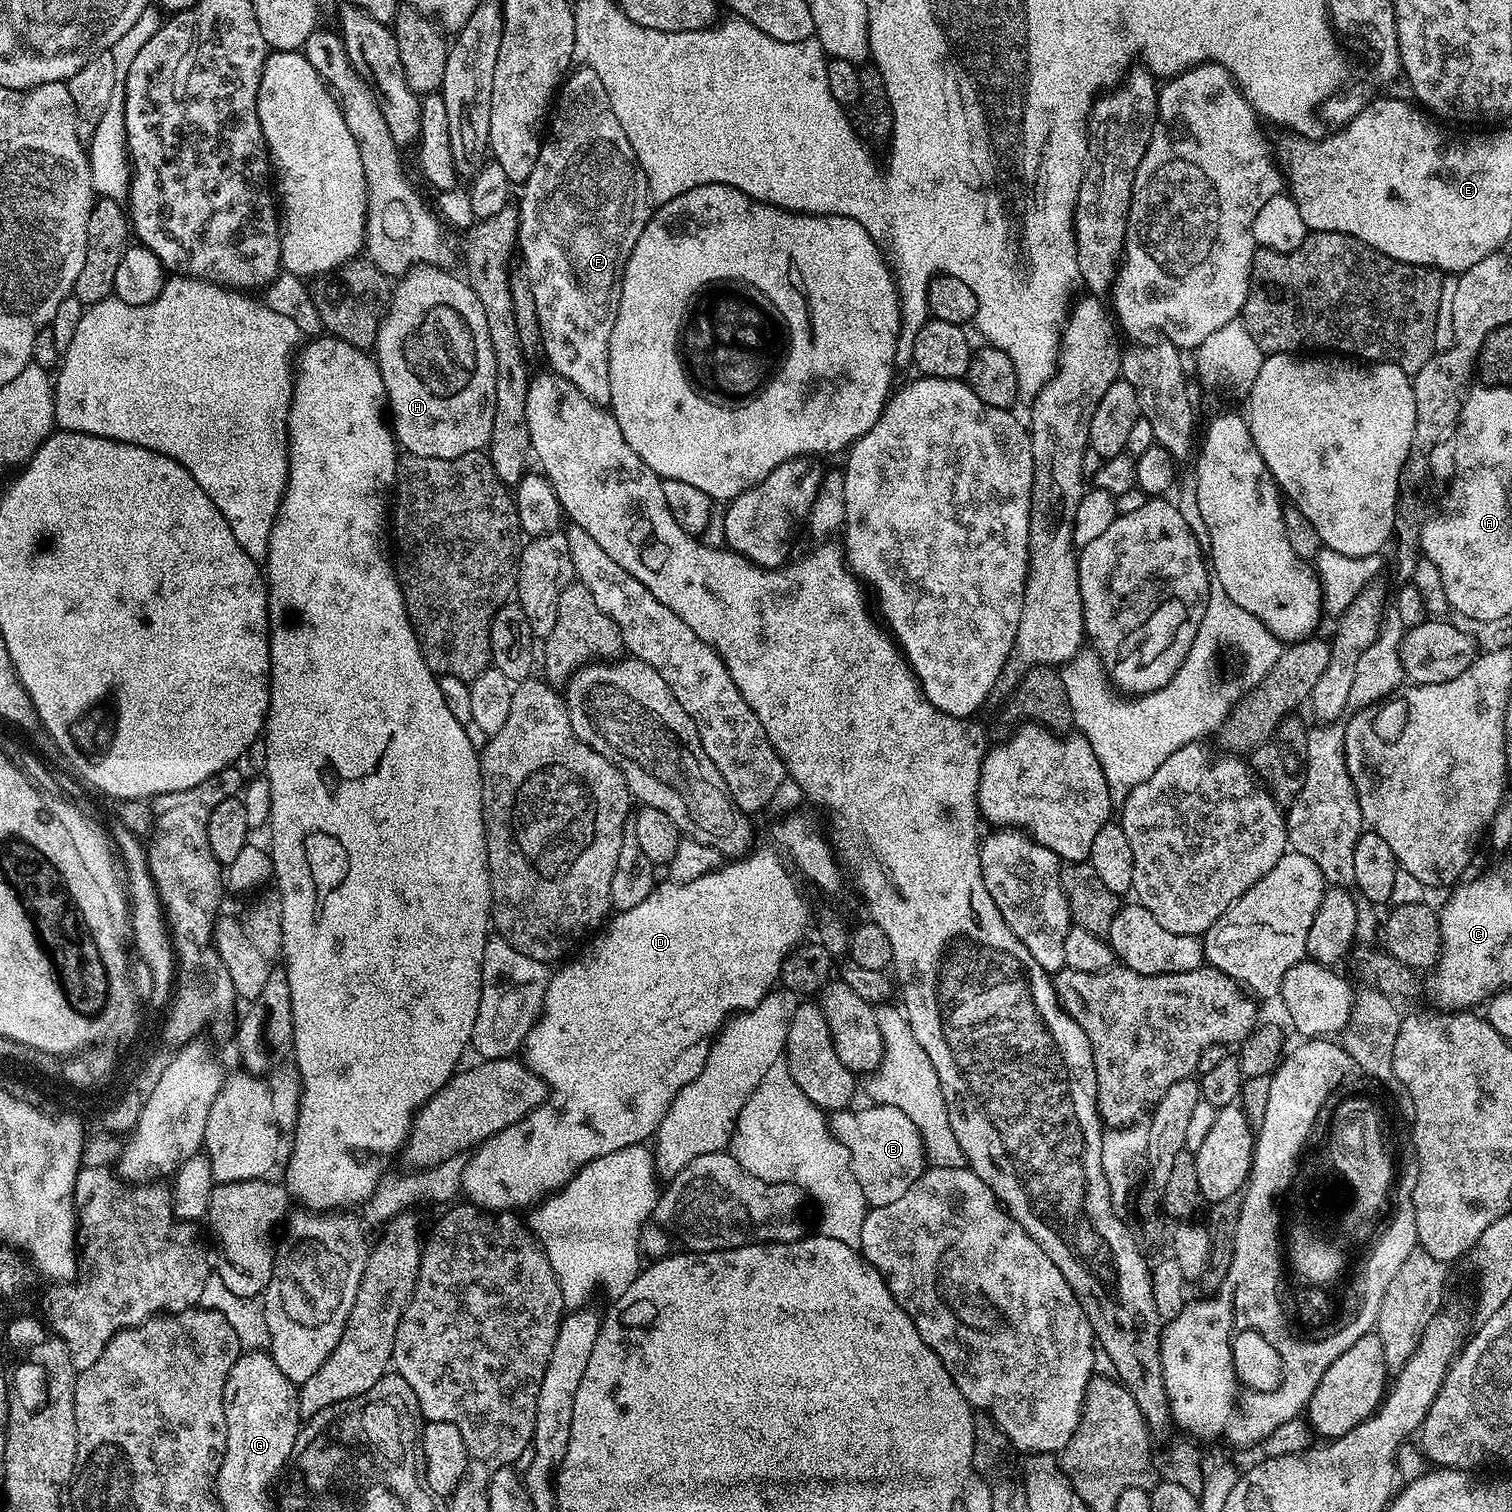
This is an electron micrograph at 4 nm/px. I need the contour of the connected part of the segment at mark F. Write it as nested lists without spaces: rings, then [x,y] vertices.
[[[577,67],[561,83],[554,108],[550,120],[552,129],[547,129],[542,155],[537,158],[528,180],[522,184],[524,193],[518,203],[518,252],[521,257],[524,255],[523,271],[530,278],[534,302],[538,305],[542,356],[548,359],[547,367],[566,378],[566,382],[578,386],[590,402],[608,406],[612,403],[610,330],[614,330],[614,318],[618,318],[624,267],[650,215],[648,183],[634,154],[634,146],[630,146],[630,138],[626,138],[626,130],[622,130],[622,122],[618,122],[618,114],[614,114],[614,106],[610,106],[606,86],[602,86],[602,78],[598,78],[594,70]]]

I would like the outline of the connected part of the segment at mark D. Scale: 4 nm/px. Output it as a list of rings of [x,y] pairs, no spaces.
[[[758,848],[739,858],[732,858],[721,863],[716,871],[702,874],[702,878],[696,878],[694,882],[657,883],[652,893],[642,898],[642,902],[638,902],[638,906],[625,912],[616,912],[607,921],[603,931],[595,937],[597,940],[573,964],[568,964],[565,968],[558,969],[557,972],[555,969],[549,975],[544,1011],[536,1020],[536,1025],[530,1030],[528,1037],[524,1039],[522,1049],[524,1063],[548,1085],[550,1089],[548,1098],[526,1118],[522,1118],[517,1124],[506,1126],[506,1130],[485,1140],[467,1157],[465,1172],[461,1176],[460,1184],[460,1192],[467,1203],[476,1204],[480,1208],[487,1208],[493,1212],[510,1212],[521,1210],[520,1208],[531,1209],[550,1193],[562,1188],[573,1174],[584,1164],[590,1163],[592,1159],[612,1154],[624,1147],[643,1145],[647,1136],[648,1139],[655,1137],[657,1128],[663,1116],[670,1110],[670,1104],[674,1101],[675,1095],[687,1083],[694,1081],[694,1078],[702,1072],[702,1068],[706,1066],[716,1035],[736,1013],[744,1012],[747,1008],[753,1008],[758,1002],[762,1002],[762,998],[768,995],[773,985],[779,981],[782,962],[793,948],[805,939],[804,931],[808,928],[808,904],[804,901],[799,886],[792,881],[791,874],[784,869],[784,864],[774,849]]]

